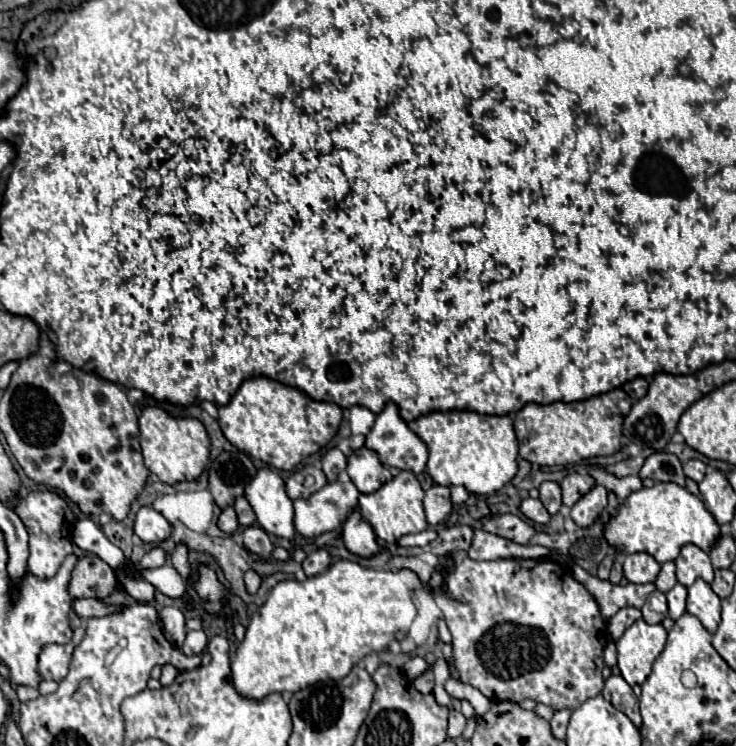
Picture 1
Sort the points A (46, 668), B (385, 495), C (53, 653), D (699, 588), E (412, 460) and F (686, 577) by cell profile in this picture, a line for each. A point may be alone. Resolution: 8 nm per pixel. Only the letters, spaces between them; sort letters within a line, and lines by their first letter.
A C
B
D
E
F

